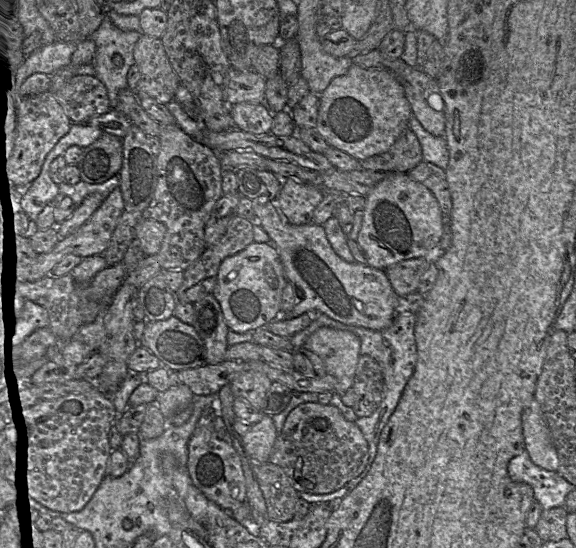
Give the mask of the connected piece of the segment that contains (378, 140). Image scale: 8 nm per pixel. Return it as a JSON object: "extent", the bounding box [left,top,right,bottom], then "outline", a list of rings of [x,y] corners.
{"extent":[316,64,411,161],"outline":[[[353,64],[320,94],[316,129],[328,145],[358,161],[387,152],[409,128],[411,106],[400,82],[387,70]]]}

